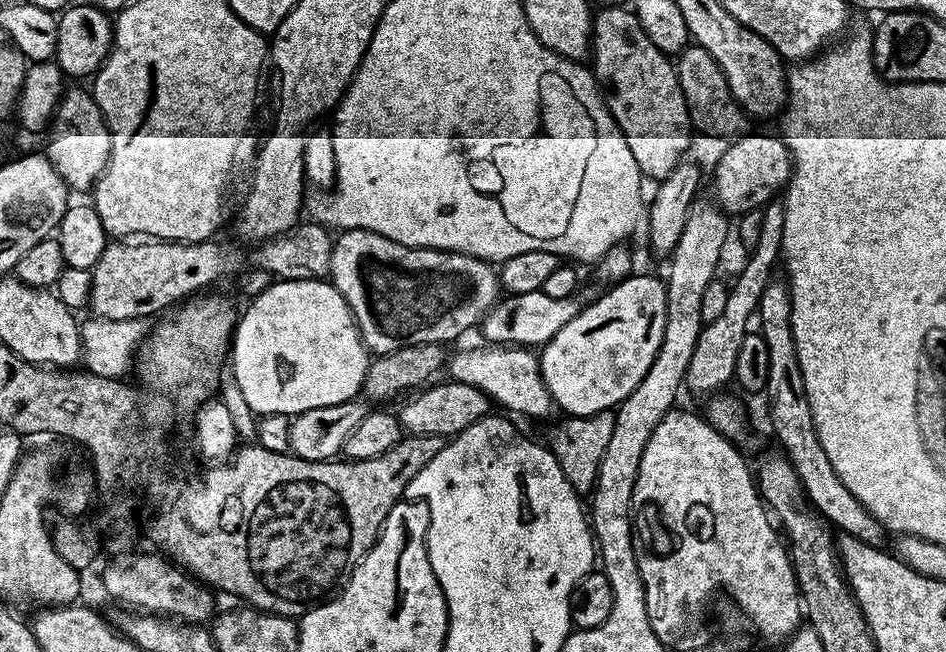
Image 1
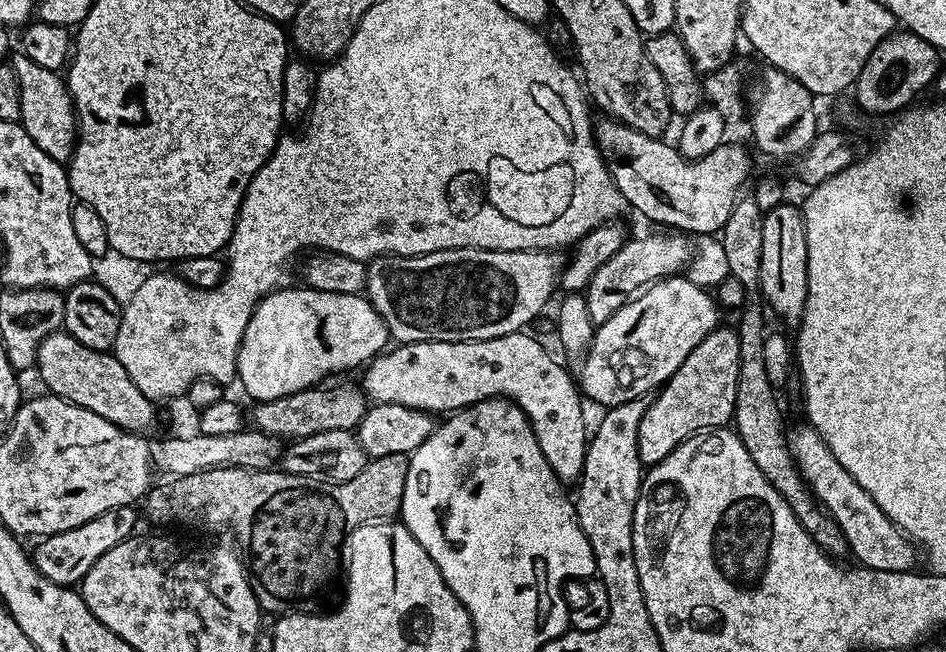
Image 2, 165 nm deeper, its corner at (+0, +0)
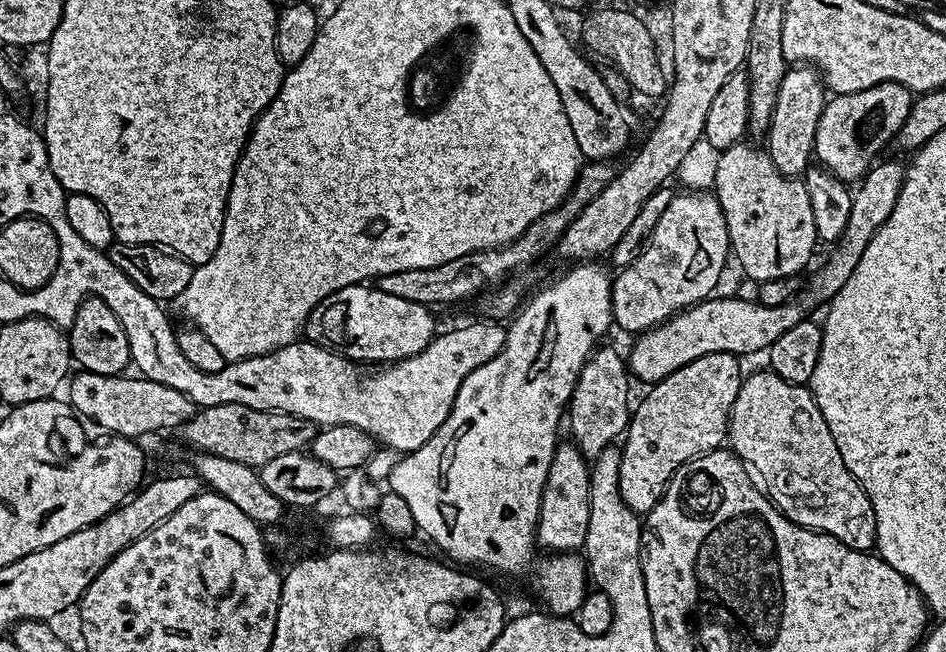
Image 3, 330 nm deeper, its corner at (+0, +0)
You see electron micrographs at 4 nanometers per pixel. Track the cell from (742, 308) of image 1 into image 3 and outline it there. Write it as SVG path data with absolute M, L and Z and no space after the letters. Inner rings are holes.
M715 352L702 358L694 358L694 362L686 362L678 370L674 370L665 380L657 380L647 389L644 401L635 405L628 422L628 431L620 448L620 469L618 470L618 486L622 490L622 498L630 510L637 514L647 514L662 498L668 480L686 462L690 462L703 452L712 452L725 443L728 434L728 416L734 406L734 398L738 398L738 390L742 383L741 361L730 352Z

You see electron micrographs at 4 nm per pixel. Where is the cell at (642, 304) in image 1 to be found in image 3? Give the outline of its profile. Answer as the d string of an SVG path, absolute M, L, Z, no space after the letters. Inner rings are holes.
M883 160L873 163L864 179L859 181L857 188L860 189L852 192L850 218L846 221L846 230L842 230L836 243L831 245L829 252L832 253L829 254L828 261L809 278L805 288L803 285L790 300L778 306L764 306L757 302L739 300L732 294L722 297L721 300L701 300L700 303L677 312L664 323L657 324L656 327L635 337L636 345L633 346L632 353L627 353L626 356L629 373L635 379L637 376L644 386L651 386L657 380L665 380L674 370L686 366L686 362L694 362L694 358L702 358L706 354L730 352L740 358L743 357L743 352L763 353L778 338L782 338L782 334L790 330L790 326L798 326L798 322L809 319L815 308L823 309L835 298L838 290L846 286L870 238L874 238L882 222L890 218L894 202L898 202L906 171L905 165L900 165L896 160Z

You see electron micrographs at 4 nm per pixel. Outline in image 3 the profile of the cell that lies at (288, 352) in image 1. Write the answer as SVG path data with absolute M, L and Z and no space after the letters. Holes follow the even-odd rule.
M361 282L346 286L324 299L308 315L306 336L313 344L330 348L347 360L383 366L426 350L438 332L432 312L429 305L406 302L406 298L394 298L394 294L386 294L378 286Z

